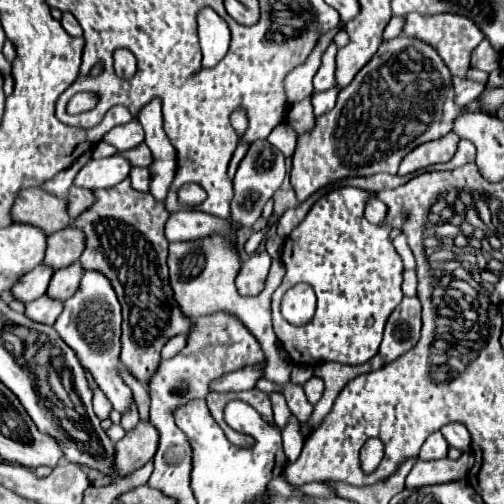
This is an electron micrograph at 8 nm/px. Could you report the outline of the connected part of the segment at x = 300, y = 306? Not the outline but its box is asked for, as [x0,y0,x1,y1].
[282,284,316,324]

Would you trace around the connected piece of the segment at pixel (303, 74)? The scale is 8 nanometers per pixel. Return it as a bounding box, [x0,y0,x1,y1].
[284,26,342,104]

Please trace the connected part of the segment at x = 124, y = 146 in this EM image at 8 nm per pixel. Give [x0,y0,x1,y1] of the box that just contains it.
[102,120,144,150]

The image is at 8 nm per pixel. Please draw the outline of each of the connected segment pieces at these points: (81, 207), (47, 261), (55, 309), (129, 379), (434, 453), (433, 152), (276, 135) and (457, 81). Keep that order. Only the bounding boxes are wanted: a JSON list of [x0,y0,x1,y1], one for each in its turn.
[[66,186,94,220],[42,228,84,270],[24,296,62,324],[120,368,150,420],[420,432,448,460],[398,132,458,176],[268,122,296,158],[454,78,484,106]]

